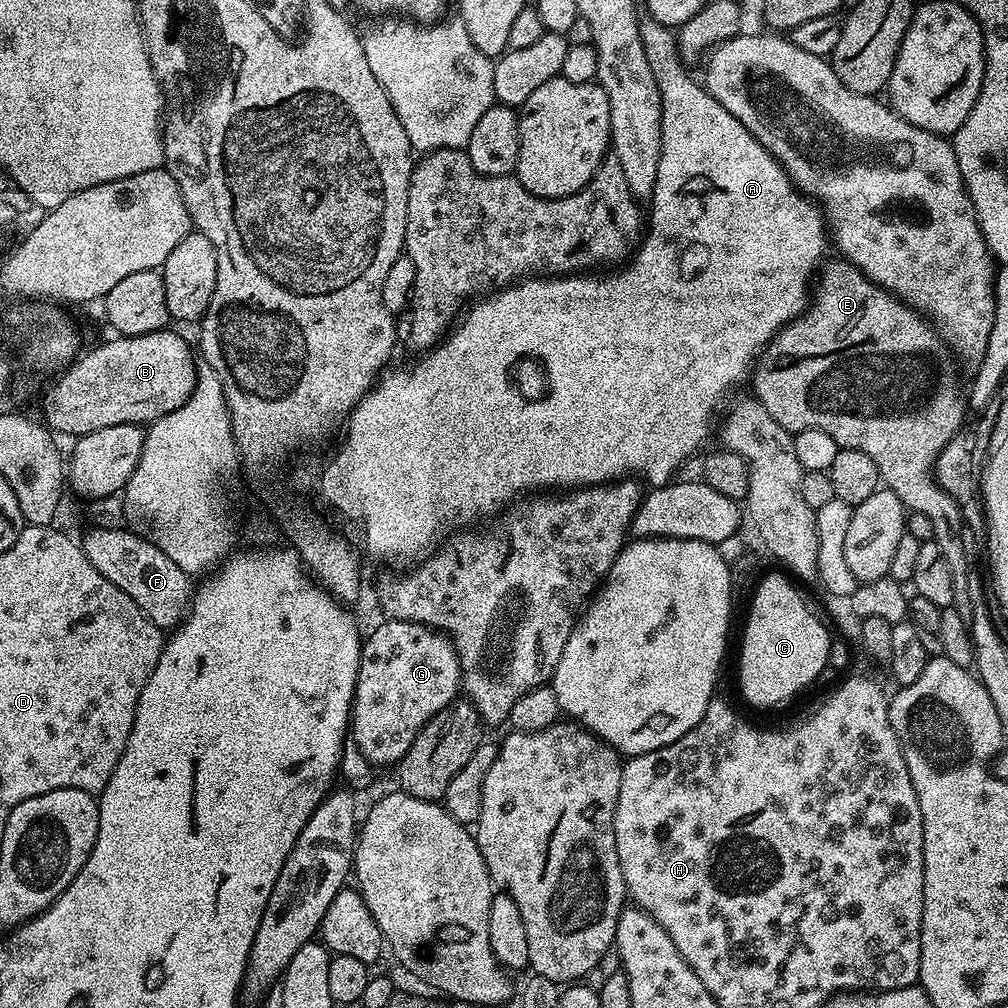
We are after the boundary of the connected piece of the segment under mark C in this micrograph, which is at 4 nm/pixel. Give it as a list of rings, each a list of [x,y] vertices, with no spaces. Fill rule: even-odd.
[[[772,572],[761,578],[748,608],[744,637],[740,640],[740,692],[745,702],[756,708],[772,708],[775,704],[786,703],[791,696],[810,687],[828,668],[828,651],[833,637],[828,636],[827,626],[812,613],[803,594],[795,588],[797,585],[787,575],[784,576]]]

